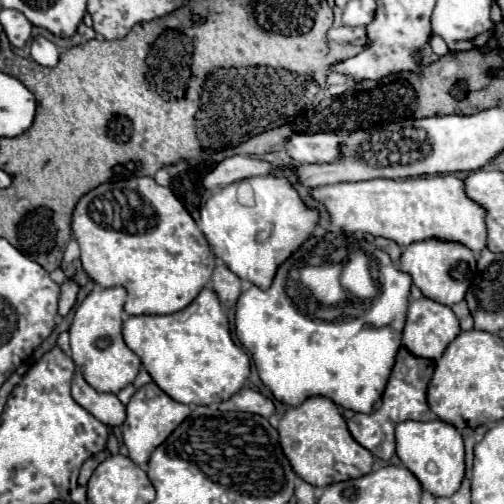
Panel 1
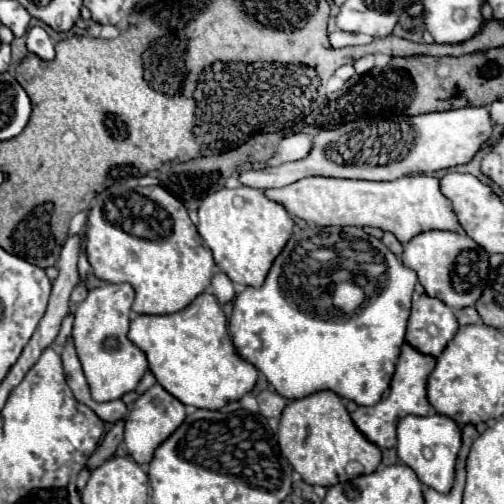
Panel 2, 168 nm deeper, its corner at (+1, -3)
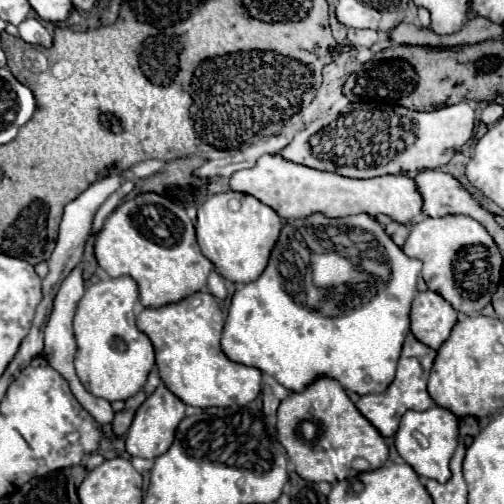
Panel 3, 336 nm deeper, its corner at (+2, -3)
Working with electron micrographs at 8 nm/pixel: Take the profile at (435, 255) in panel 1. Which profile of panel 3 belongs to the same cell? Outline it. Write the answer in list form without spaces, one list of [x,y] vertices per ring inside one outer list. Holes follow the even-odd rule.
[[[444,216],[444,218],[422,218],[412,226],[410,236],[404,244],[404,254],[422,260],[422,278],[428,290],[438,292],[458,312],[480,314],[490,302],[502,268],[502,254],[490,234],[480,222],[468,216]],[[454,260],[454,270],[452,270]]]

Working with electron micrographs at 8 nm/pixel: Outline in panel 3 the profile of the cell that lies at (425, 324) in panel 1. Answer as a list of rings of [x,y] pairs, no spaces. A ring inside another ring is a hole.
[[[420,292],[412,302],[412,334],[428,348],[438,350],[456,324],[456,310],[436,292]]]

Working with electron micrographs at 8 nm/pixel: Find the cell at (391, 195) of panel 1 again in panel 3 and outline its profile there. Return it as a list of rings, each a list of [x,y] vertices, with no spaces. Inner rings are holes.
[[[262,156],[254,168],[250,170],[240,170],[230,178],[230,190],[238,190],[244,194],[250,194],[258,198],[260,202],[268,204],[278,212],[282,218],[308,218],[312,214],[324,214],[328,218],[342,218],[350,214],[368,214],[368,216],[378,216],[386,214],[398,224],[410,224],[416,216],[422,214],[422,194],[418,192],[418,186],[414,184],[412,176],[378,176],[370,180],[354,180],[354,178],[344,178],[336,172],[320,172],[308,166],[300,166],[294,162],[284,160],[282,156]]]

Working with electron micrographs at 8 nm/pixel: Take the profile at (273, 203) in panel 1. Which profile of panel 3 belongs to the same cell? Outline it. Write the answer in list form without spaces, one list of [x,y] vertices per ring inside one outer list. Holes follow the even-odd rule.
[[[228,191],[210,196],[197,212],[195,224],[198,246],[216,270],[230,282],[256,280],[270,258],[270,252],[280,236],[280,216],[254,196]]]

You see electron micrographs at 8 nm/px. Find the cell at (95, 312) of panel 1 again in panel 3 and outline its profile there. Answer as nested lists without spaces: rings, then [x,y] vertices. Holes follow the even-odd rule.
[[[120,276],[120,278],[100,278],[96,284],[90,284],[78,302],[76,316],[74,316],[74,336],[76,336],[76,376],[84,384],[84,388],[108,402],[114,400],[126,400],[134,396],[136,392],[142,390],[146,384],[148,372],[154,366],[154,348],[152,342],[136,328],[134,320],[134,304],[138,300],[138,286],[130,276]]]

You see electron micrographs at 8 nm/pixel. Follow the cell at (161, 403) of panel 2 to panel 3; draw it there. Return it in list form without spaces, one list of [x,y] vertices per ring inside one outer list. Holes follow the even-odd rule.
[[[160,384],[136,410],[132,426],[130,426],[130,436],[126,434],[126,452],[130,456],[140,456],[148,460],[164,454],[174,440],[174,432],[180,420],[184,418],[184,410],[186,410],[186,404],[178,396],[174,396],[164,384]]]

